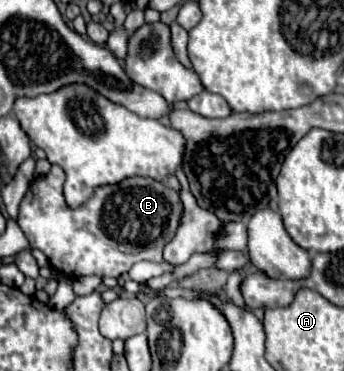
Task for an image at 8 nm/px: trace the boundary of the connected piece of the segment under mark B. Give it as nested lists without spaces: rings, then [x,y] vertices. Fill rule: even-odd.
[[[53,165],[45,177],[33,179],[19,205],[17,217],[17,223],[23,229],[29,245],[43,251],[53,269],[71,279],[85,275],[119,277],[121,273],[127,273],[137,261],[163,261],[163,247],[175,237],[175,231],[179,229],[183,217],[183,203],[177,189],[169,189],[165,183],[151,177],[127,177],[115,185],[101,185],[83,205],[71,209],[67,207],[63,197],[63,183],[65,171],[59,165]]]

